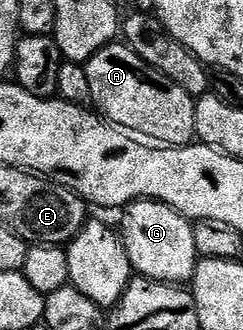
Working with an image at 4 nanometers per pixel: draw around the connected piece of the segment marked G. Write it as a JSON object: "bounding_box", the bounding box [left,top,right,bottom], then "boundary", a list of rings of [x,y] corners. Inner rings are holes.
{"bounding_box":[118,200,198,286],"boundary":[[[136,200],[123,209],[122,215],[124,217],[120,220],[118,235],[132,263],[133,273],[139,274],[145,280],[159,280],[161,284],[180,286],[191,281],[198,257],[194,250],[193,225],[185,216],[178,215],[173,208],[159,204],[156,200]]]}

